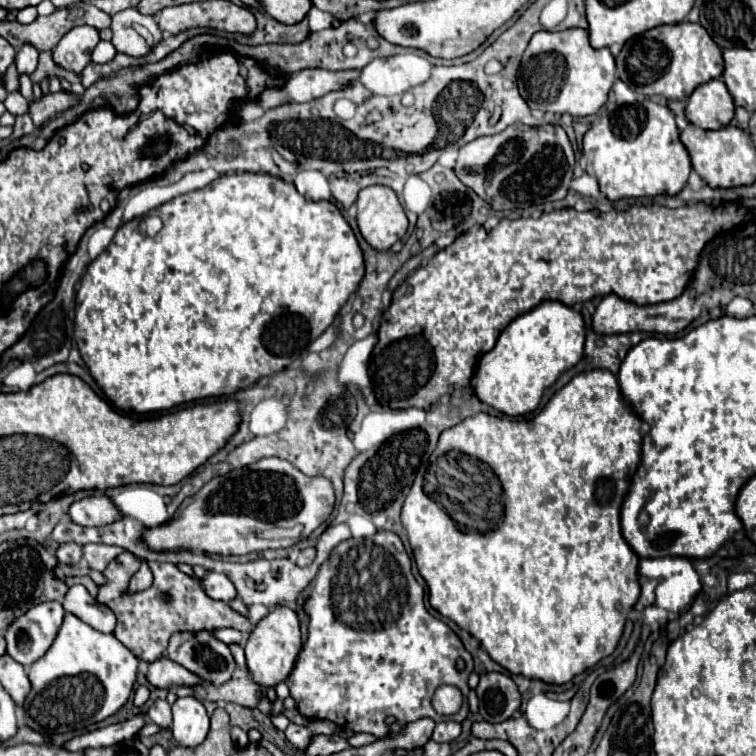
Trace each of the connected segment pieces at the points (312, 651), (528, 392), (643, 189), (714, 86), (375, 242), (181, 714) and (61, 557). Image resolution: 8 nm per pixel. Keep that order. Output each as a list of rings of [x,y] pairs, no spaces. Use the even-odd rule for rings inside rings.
[[[380,530],[372,538],[346,540],[340,542],[330,558],[322,562],[310,596],[304,600],[304,612],[308,614],[308,632],[302,652],[298,656],[296,668],[286,678],[290,696],[296,700],[296,708],[302,716],[310,720],[330,720],[338,728],[348,728],[352,732],[368,732],[376,738],[386,736],[390,730],[384,724],[388,714],[396,716],[398,724],[408,724],[418,718],[432,718],[434,722],[444,722],[446,718],[456,718],[462,722],[468,714],[466,696],[468,676],[472,672],[472,656],[464,650],[458,636],[448,624],[434,618],[422,602],[424,590],[414,580],[410,572],[410,558],[402,540],[394,532]],[[464,658],[466,670],[456,670],[456,660]],[[438,686],[456,686],[464,694],[462,708],[454,716],[440,716],[432,708],[432,696]]]
[[[542,302],[508,324],[496,346],[480,358],[472,380],[474,392],[480,402],[506,416],[526,416],[538,408],[546,386],[552,386],[564,370],[572,368],[582,358],[582,348],[582,316],[562,302]]]
[[[650,98],[602,114],[584,134],[582,154],[586,158],[586,172],[598,180],[600,192],[604,192],[608,200],[660,194],[676,196],[686,186],[692,170],[672,110],[664,104],[652,102]]]
[[[722,80],[698,86],[686,104],[686,118],[704,130],[718,130],[734,118],[734,102]]]
[[[368,186],[358,194],[358,228],[364,240],[376,250],[390,250],[408,230],[408,218],[394,190]]]
[[[196,696],[178,698],[172,706],[172,734],[180,746],[198,746],[204,742],[210,726],[204,704]]]
[[[76,542],[60,544],[56,550],[56,558],[62,564],[78,564],[82,560],[82,546]]]

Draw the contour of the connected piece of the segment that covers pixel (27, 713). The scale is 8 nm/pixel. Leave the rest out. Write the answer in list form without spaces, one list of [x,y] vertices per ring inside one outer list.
[[[66,614],[54,644],[42,658],[28,666],[28,678],[32,688],[26,696],[26,702],[22,704],[26,726],[40,734],[66,734],[106,720],[108,716],[116,714],[130,698],[138,674],[138,664],[138,658],[134,658],[134,654],[130,654],[130,650],[126,650],[126,646],[122,646],[122,642],[118,642],[114,634],[102,634],[74,614]]]

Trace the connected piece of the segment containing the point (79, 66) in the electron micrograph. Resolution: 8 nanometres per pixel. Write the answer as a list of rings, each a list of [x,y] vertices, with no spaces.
[[[78,26],[72,28],[52,50],[52,58],[64,70],[74,72],[82,78],[82,70],[88,66],[92,50],[100,42],[98,30],[92,26]]]

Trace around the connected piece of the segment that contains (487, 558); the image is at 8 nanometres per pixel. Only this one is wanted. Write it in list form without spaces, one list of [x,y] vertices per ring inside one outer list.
[[[590,370],[574,376],[532,420],[508,420],[480,412],[444,430],[428,466],[418,472],[402,508],[402,526],[408,532],[418,572],[428,584],[430,606],[444,618],[456,622],[462,630],[470,632],[488,652],[488,656],[508,672],[522,674],[530,680],[542,680],[546,684],[566,684],[616,650],[634,602],[638,602],[640,558],[622,536],[620,510],[624,498],[628,496],[632,476],[640,464],[640,424],[640,416],[622,398],[616,376],[610,370]]]

